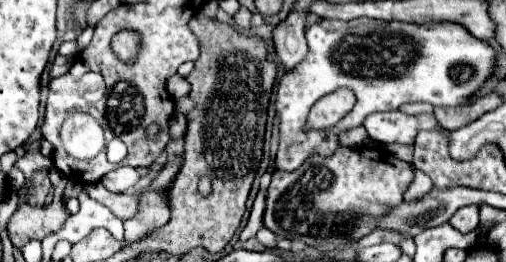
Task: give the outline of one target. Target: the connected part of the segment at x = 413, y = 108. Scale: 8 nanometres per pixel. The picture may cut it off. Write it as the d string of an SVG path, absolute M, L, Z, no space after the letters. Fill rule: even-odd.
M405 104L401 106L401 112L405 114L433 114L431 104Z

